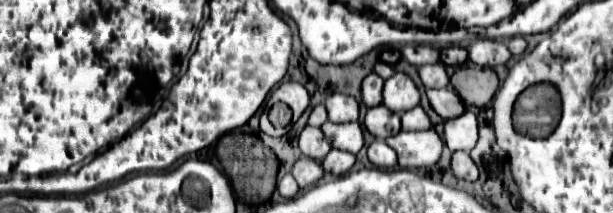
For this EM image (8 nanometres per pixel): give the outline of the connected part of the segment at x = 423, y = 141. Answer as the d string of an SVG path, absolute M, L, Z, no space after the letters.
M436 130L404 132L386 138L386 144L398 154L400 168L424 168L434 166L442 154L442 140Z

